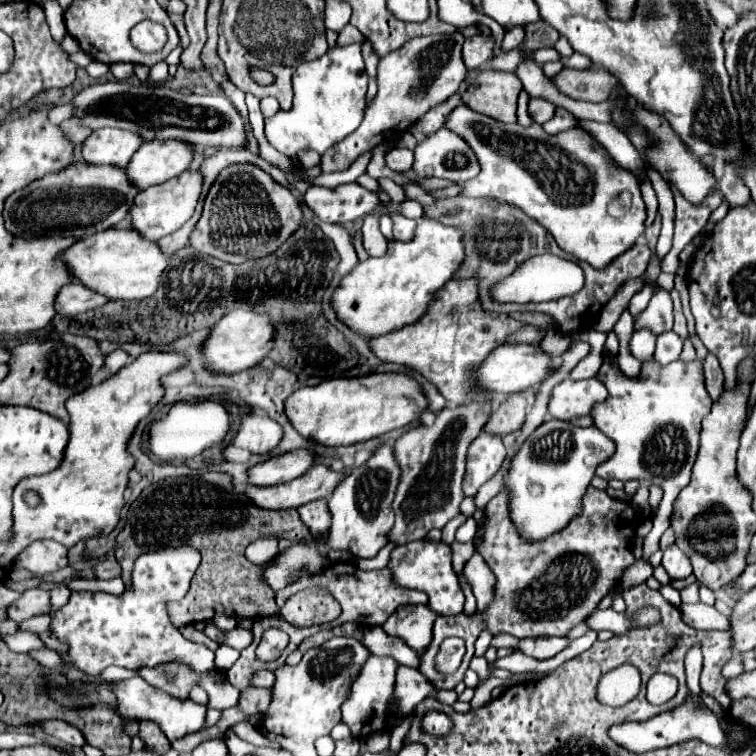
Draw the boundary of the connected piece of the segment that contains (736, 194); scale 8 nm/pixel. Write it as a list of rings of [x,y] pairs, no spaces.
[[[726,163],[724,169],[724,174],[719,180],[717,187],[724,193],[724,197],[730,203],[730,207],[748,203],[750,201],[750,191],[746,189],[746,185],[742,183],[742,179],[738,177],[736,165]]]

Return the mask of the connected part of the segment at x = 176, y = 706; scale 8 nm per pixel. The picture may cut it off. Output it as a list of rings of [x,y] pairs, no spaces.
[[[132,677],[128,681],[122,681],[116,685],[116,699],[118,699],[118,705],[120,705],[120,713],[124,717],[130,717],[130,719],[152,719],[156,721],[162,731],[166,733],[168,741],[174,741],[174,739],[182,739],[186,733],[194,733],[194,731],[200,731],[204,727],[204,717],[206,717],[206,707],[200,705],[200,703],[194,703],[190,699],[176,699],[142,679],[142,677]]]

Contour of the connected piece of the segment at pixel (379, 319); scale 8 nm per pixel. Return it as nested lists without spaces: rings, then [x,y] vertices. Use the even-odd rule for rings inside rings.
[[[418,219],[410,241],[388,241],[388,251],[382,257],[360,261],[334,293],[334,309],[338,317],[356,333],[380,337],[408,323],[416,323],[428,309],[436,293],[452,281],[464,261],[464,233],[456,227],[446,227],[440,221]]]

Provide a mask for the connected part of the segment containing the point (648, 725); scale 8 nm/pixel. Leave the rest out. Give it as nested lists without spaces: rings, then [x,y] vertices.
[[[692,647],[686,655],[686,685],[688,685],[688,699],[684,705],[668,711],[666,715],[656,715],[644,723],[620,723],[620,725],[614,725],[610,729],[610,737],[622,745],[624,749],[632,751],[632,753],[648,753],[648,751],[654,751],[654,749],[660,749],[660,747],[670,747],[670,745],[676,745],[676,743],[684,743],[684,741],[690,741],[690,739],[700,739],[708,745],[720,745],[724,743],[724,731],[720,729],[720,723],[718,723],[718,717],[704,705],[702,697],[700,697],[700,671],[702,671],[702,653],[700,653],[700,647]]]

